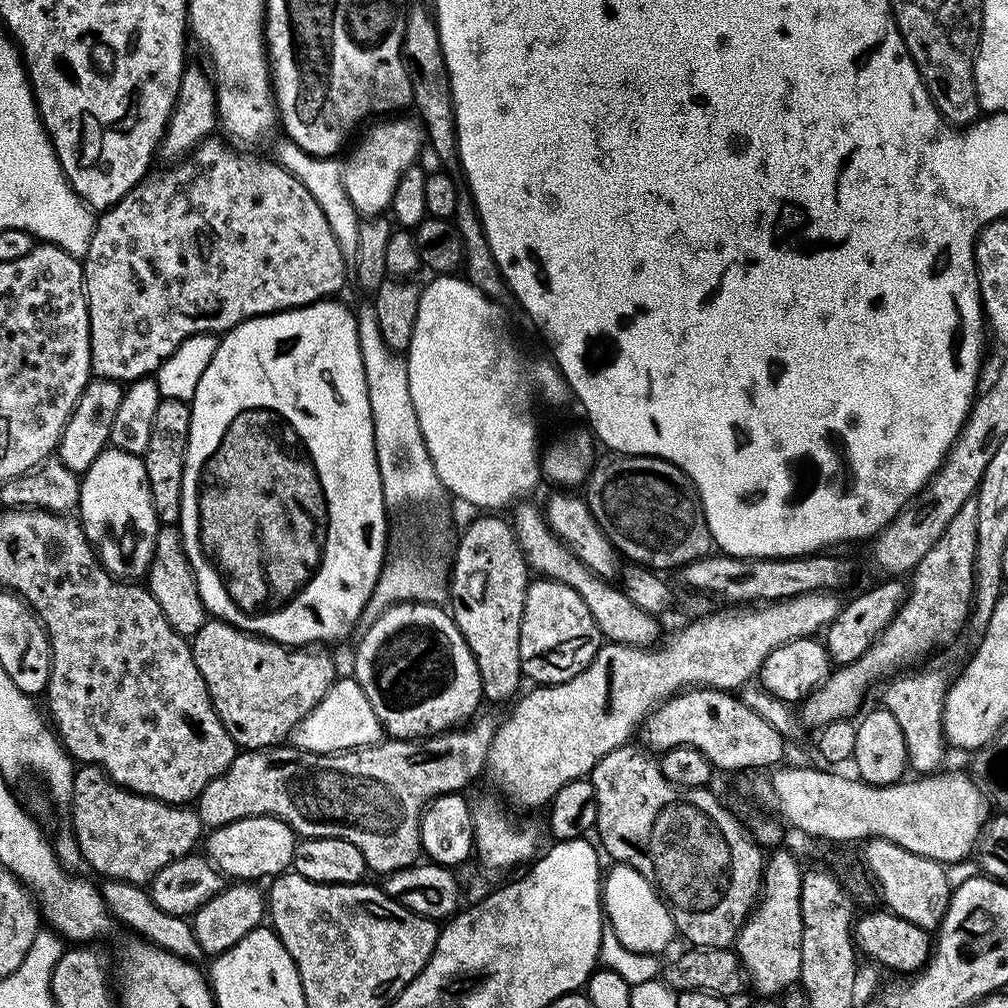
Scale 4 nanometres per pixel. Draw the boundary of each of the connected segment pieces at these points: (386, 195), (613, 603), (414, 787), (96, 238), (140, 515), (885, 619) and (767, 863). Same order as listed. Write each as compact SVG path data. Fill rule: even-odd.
M392 118L375 124L359 142L343 165L344 188L359 215L381 215L392 202L394 190L406 169L415 165L424 146L424 135L417 121Z
M524 500L514 507L514 514L510 516L510 523L519 546L524 551L525 561L531 571L549 580L560 581L582 598L590 610L601 635L611 643L629 644L631 648L647 648L655 645L661 639L660 624L655 615L638 606L628 603L628 595L619 587L593 574L581 560L549 530L547 521L541 509ZM538 571L538 572L536 572ZM660 636L660 637L659 637ZM658 639L658 640L656 640Z
M477 715L467 726L457 727L455 730L449 730L439 733L435 736L425 736L419 740L398 740L395 738L381 739L380 743L372 744L368 748L357 748L351 752L302 752L295 746L277 746L275 748L261 748L259 750L240 750L236 757L230 762L230 766L194 802L196 812L200 816L200 823L205 829L211 830L221 828L235 820L250 818L251 816L273 816L282 822L286 822L292 827L292 831L297 837L307 838L317 836L318 838L342 838L342 842L351 842L353 846L358 846L362 850L364 867L369 873L380 872L387 874L397 872L403 868L410 868L421 859L422 849L420 846L420 815L427 808L431 800L437 800L439 796L445 796L451 792L463 793L464 787L475 778L476 775L485 771L487 760L487 750L490 748L491 740L495 736L498 720L492 716Z
M213 134L208 139L201 142L193 152L188 153L183 160L173 163L165 172L149 174L144 177L140 183L135 184L133 188L126 193L114 206L103 209L96 216L96 225L92 231L90 238L90 246L86 250L86 254L82 257L84 265L84 293L88 299L88 317L90 318L90 358L92 359L92 376L102 380L114 380L117 382L131 382L140 380L144 377L151 377L162 366L162 362L166 362L166 358L170 358L170 354L174 354L174 350L178 350L178 346L182 346L182 342L188 336L206 336L209 334L223 334L231 332L233 328L237 328L244 320L253 320L255 316L270 316L274 312L287 312L290 308L305 308L308 304L313 304L319 300L327 300L337 295L336 291L344 284L344 265L346 259L339 248L338 242L335 240L334 231L326 222L326 217L322 207L318 206L318 202L314 200L314 196L306 190L306 186L302 184L292 173L288 173L282 165L273 162L271 159L263 160L260 156L247 156L244 152L235 152L231 148L233 145L227 139L219 140L219 135Z
M109 446L102 454L98 454L98 458L94 458L94 462L90 462L90 466L80 476L78 519L84 526L86 538L92 543L100 565L111 576L125 582L140 582L147 577L148 567L152 565L154 558L156 535L162 525L154 514L154 502L150 498L146 466L139 455Z
M884 578L881 584L868 588L857 600L845 603L822 636L822 643L828 649L828 658L833 665L843 666L862 658L873 643L895 618L906 595L905 581L900 578Z
M776 850L764 861L759 897L736 935L734 951L756 996L767 998L787 992L799 981L802 966L802 864L790 853Z

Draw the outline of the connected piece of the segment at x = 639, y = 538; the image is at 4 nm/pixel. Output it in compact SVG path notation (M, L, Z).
M616 454L611 457L613 460L608 460L597 463L593 467L591 476L586 481L586 499L588 502L588 509L592 511L592 517L598 522L598 526L606 534L606 538L614 545L621 557L632 559L631 563L636 566L643 566L653 570L664 570L660 568L676 568L676 570L683 569L685 564L694 562L695 560L703 560L705 556L713 551L714 541L708 523L704 517L704 507L700 501L700 495L696 492L696 486L692 479L684 473L676 464L671 464L670 461L662 459L661 456L630 456L627 454Z

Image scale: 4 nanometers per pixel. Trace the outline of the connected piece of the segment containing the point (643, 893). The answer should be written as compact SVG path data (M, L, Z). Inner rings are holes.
M613 863L602 880L602 912L607 927L614 933L618 942L631 952L663 953L663 948L674 937L672 919L660 895L652 889L650 882L625 864Z

